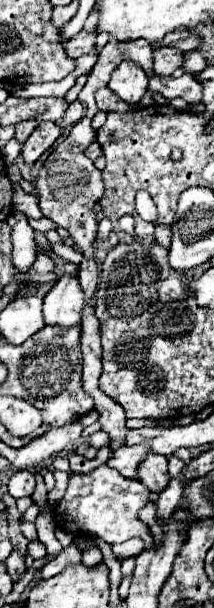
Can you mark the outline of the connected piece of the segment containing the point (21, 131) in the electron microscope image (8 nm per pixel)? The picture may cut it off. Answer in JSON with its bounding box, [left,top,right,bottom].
[16,118,40,142]

